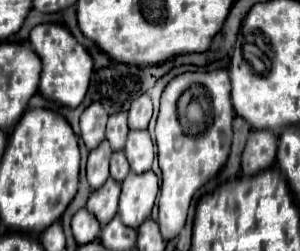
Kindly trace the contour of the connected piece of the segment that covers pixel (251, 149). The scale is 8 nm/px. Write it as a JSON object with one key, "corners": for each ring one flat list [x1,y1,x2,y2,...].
{"corners":[[252,130,242,152,242,174,254,176,274,166,278,138,270,130]]}

